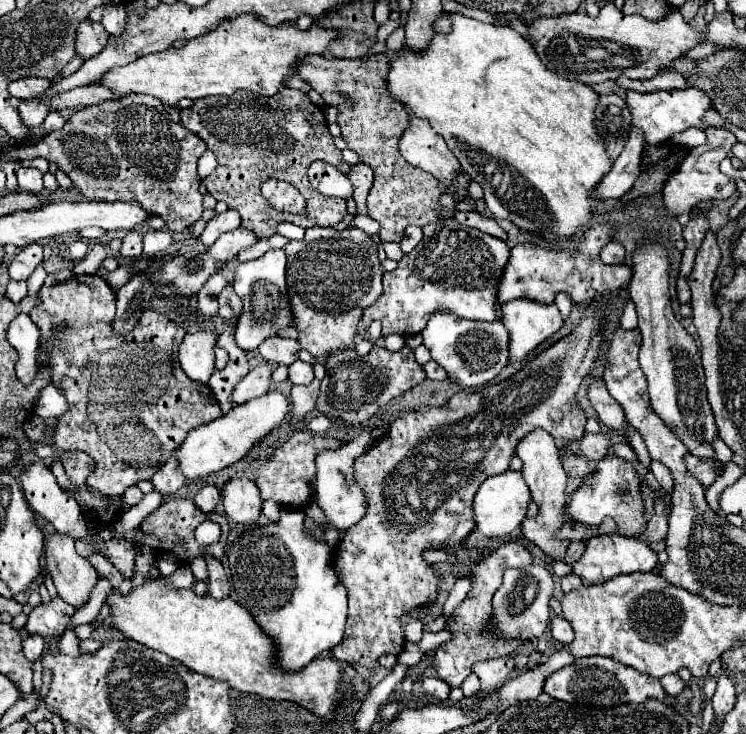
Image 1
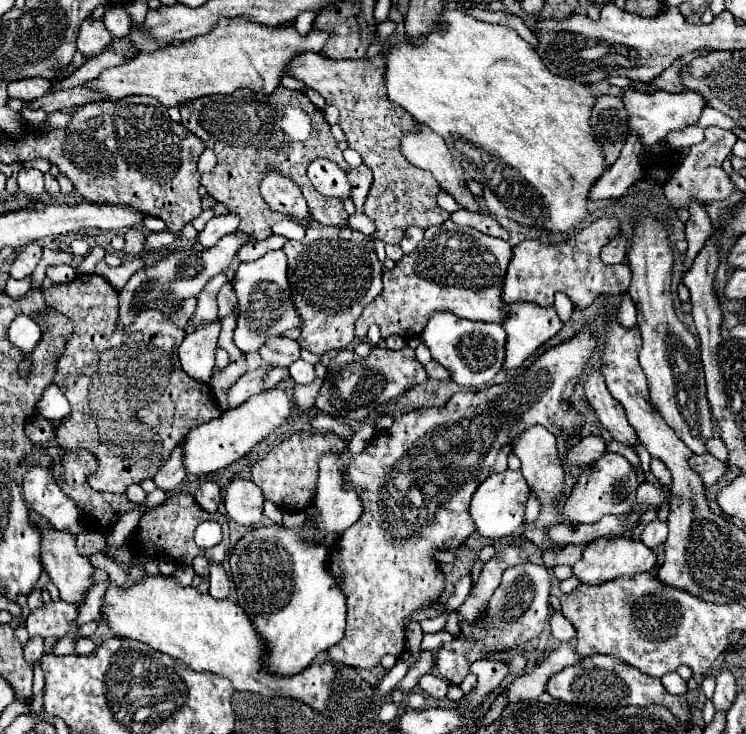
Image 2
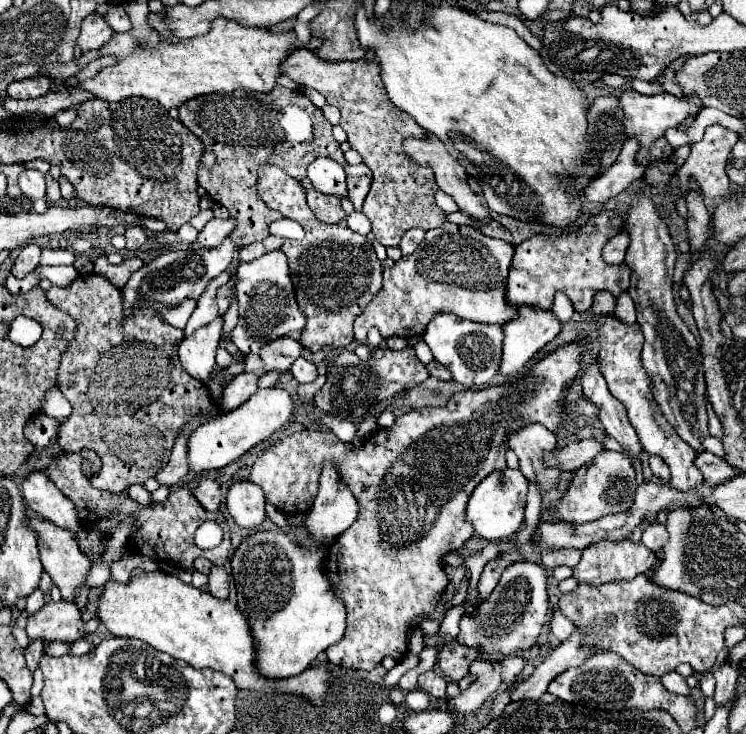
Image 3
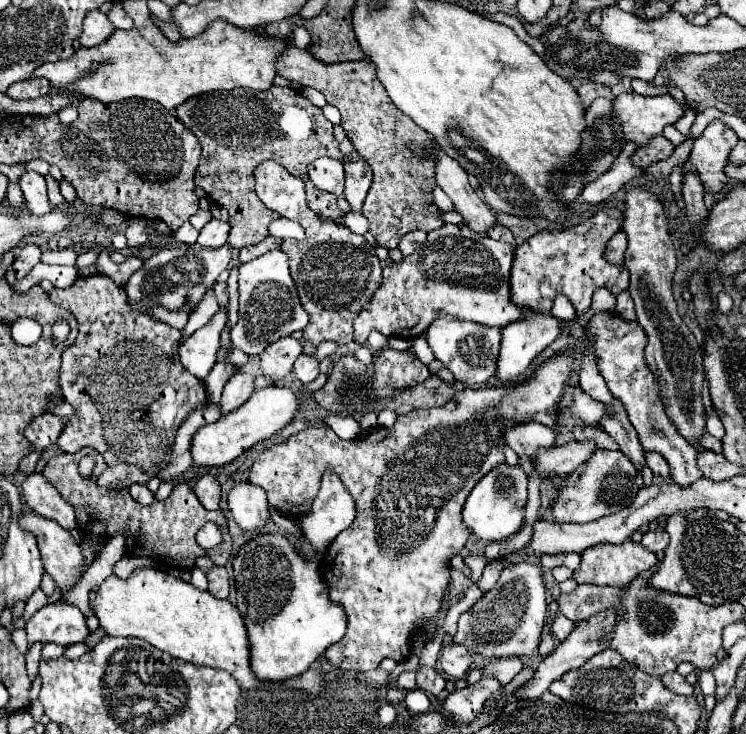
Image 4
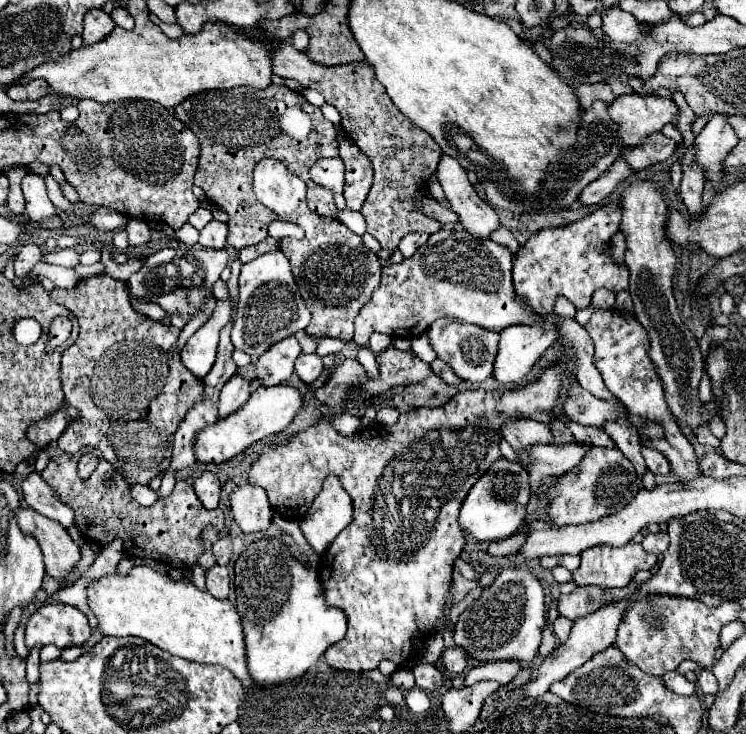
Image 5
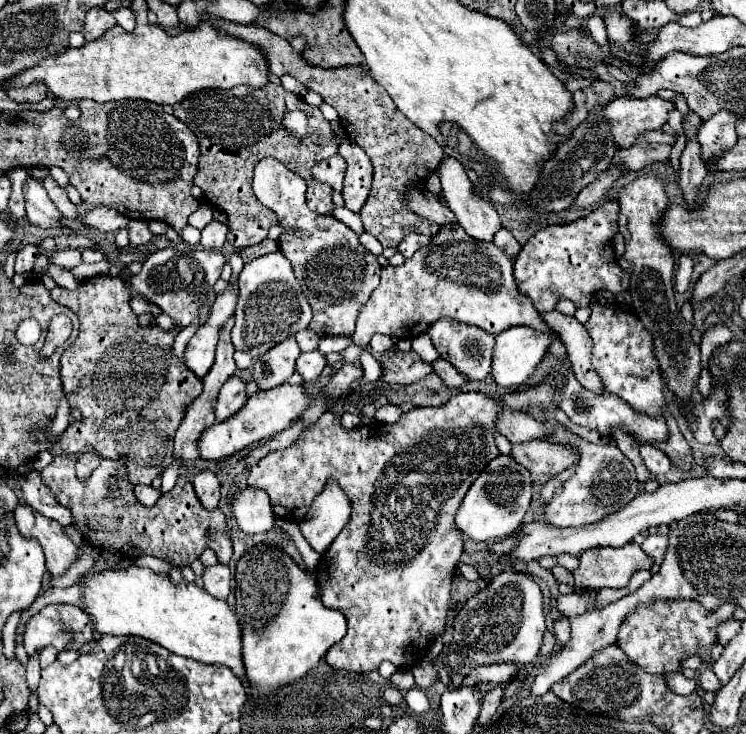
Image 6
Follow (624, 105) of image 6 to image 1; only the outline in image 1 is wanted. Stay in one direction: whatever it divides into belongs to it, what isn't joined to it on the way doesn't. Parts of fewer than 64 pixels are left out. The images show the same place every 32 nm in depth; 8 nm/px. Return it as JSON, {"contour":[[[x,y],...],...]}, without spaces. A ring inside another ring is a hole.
{"contour":[[[684,88],[684,90],[658,90],[650,94],[640,94],[634,90],[628,90],[626,94],[626,106],[632,114],[632,126],[640,128],[644,132],[644,142],[650,146],[656,146],[660,142],[666,142],[670,134],[682,132],[690,126],[706,128],[702,124],[702,116],[708,108],[712,108],[708,96],[696,88]]]}

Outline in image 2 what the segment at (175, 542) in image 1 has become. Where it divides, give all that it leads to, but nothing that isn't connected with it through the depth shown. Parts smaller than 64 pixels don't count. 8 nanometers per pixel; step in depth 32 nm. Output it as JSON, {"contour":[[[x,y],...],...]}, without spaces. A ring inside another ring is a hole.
{"contour":[[[172,492],[164,504],[142,512],[142,518],[140,518],[134,534],[130,536],[128,546],[134,554],[150,556],[152,560],[168,558],[168,560],[174,560],[174,564],[178,564],[178,566],[192,566],[192,560],[196,556],[206,556],[210,562],[222,564],[228,558],[228,550],[230,550],[228,536],[230,536],[230,532],[228,532],[228,522],[226,522],[224,514],[202,510],[188,492]],[[204,520],[216,520],[222,526],[222,532],[224,532],[222,542],[214,548],[208,548],[208,550],[202,550],[194,544],[194,530]]]}

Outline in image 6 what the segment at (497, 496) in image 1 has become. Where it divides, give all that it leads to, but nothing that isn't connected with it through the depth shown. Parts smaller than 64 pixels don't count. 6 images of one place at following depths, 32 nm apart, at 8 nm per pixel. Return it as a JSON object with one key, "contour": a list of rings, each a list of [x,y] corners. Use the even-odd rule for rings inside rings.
{"contour":[[[508,454],[496,456],[472,482],[466,492],[458,512],[456,512],[456,528],[474,542],[494,542],[508,538],[516,528],[520,528],[524,514],[530,506],[532,498],[532,480],[528,468],[512,460]]]}

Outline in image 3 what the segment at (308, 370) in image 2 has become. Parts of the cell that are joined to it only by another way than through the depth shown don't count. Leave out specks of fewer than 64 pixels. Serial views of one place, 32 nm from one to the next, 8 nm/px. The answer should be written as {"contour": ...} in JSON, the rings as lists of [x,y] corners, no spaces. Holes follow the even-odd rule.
{"contour":[[[300,356],[294,364],[292,364],[292,368],[290,368],[290,372],[294,374],[294,378],[300,382],[300,384],[306,384],[306,382],[312,382],[316,376],[318,376],[318,370],[316,370],[316,364],[312,362],[312,360],[308,360],[308,358],[304,358],[304,356]]]}

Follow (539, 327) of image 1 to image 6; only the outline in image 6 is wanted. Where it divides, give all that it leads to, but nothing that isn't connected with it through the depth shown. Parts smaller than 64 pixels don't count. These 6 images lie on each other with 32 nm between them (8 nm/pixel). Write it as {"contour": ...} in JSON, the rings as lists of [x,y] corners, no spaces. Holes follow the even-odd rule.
{"contour":[[[516,326],[516,328],[508,328],[508,330],[500,332],[496,336],[494,354],[492,354],[492,376],[494,376],[496,384],[500,384],[504,388],[524,386],[526,380],[534,374],[542,356],[546,354],[548,344],[550,344],[550,336],[536,332],[528,326]]]}

